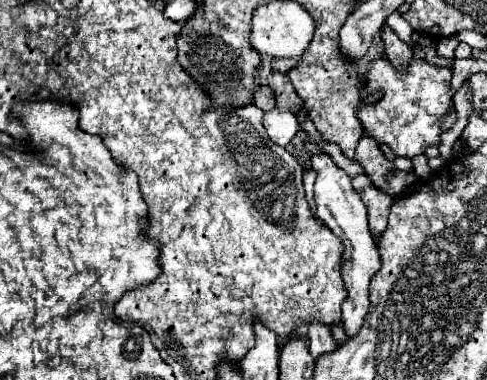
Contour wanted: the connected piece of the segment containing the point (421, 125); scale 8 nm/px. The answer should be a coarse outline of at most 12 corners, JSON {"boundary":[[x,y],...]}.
{"boundary":[[369,65],[363,129],[397,157],[441,143],[451,69]]}

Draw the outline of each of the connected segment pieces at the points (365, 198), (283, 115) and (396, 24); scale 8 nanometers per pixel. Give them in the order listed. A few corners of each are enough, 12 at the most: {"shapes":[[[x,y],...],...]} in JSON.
{"shapes":[[[367,175],[353,187],[367,207],[371,235],[383,235],[393,199]],[[277,107],[265,113],[263,127],[285,147],[299,131],[295,115]],[[395,11],[387,25],[409,45],[411,25]]]}

